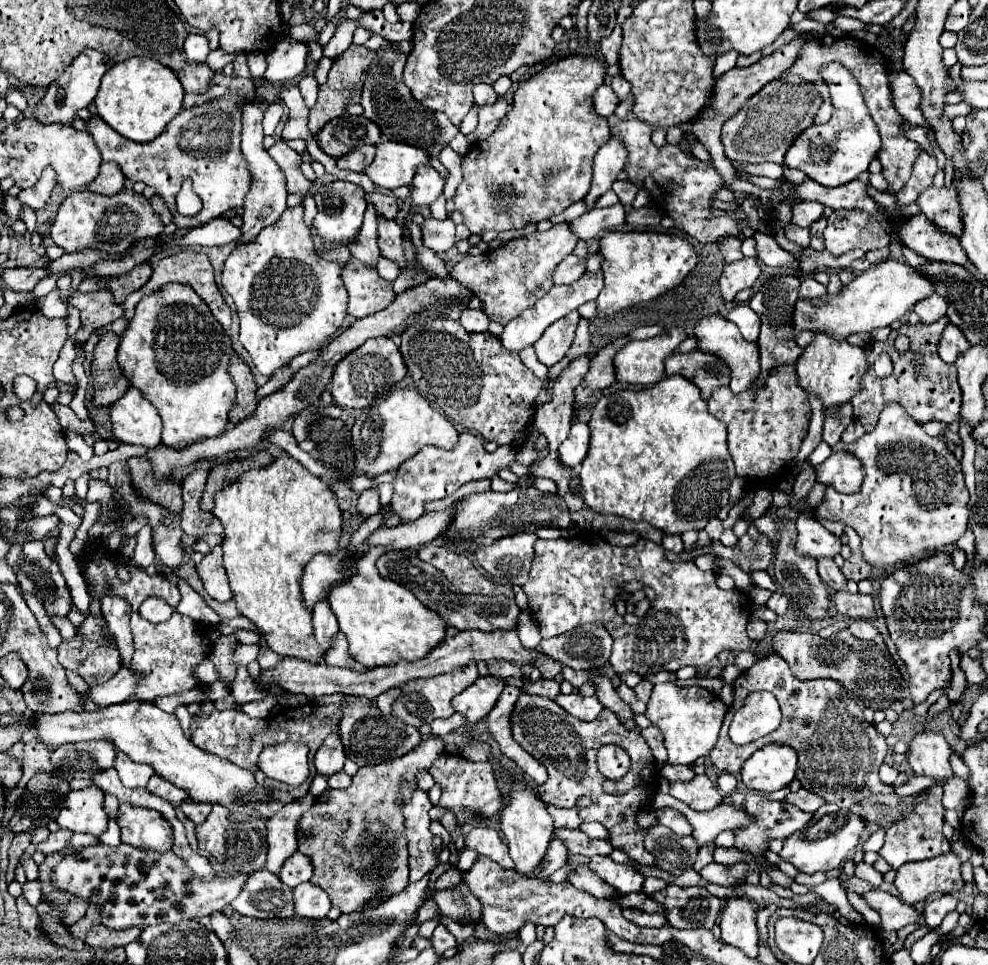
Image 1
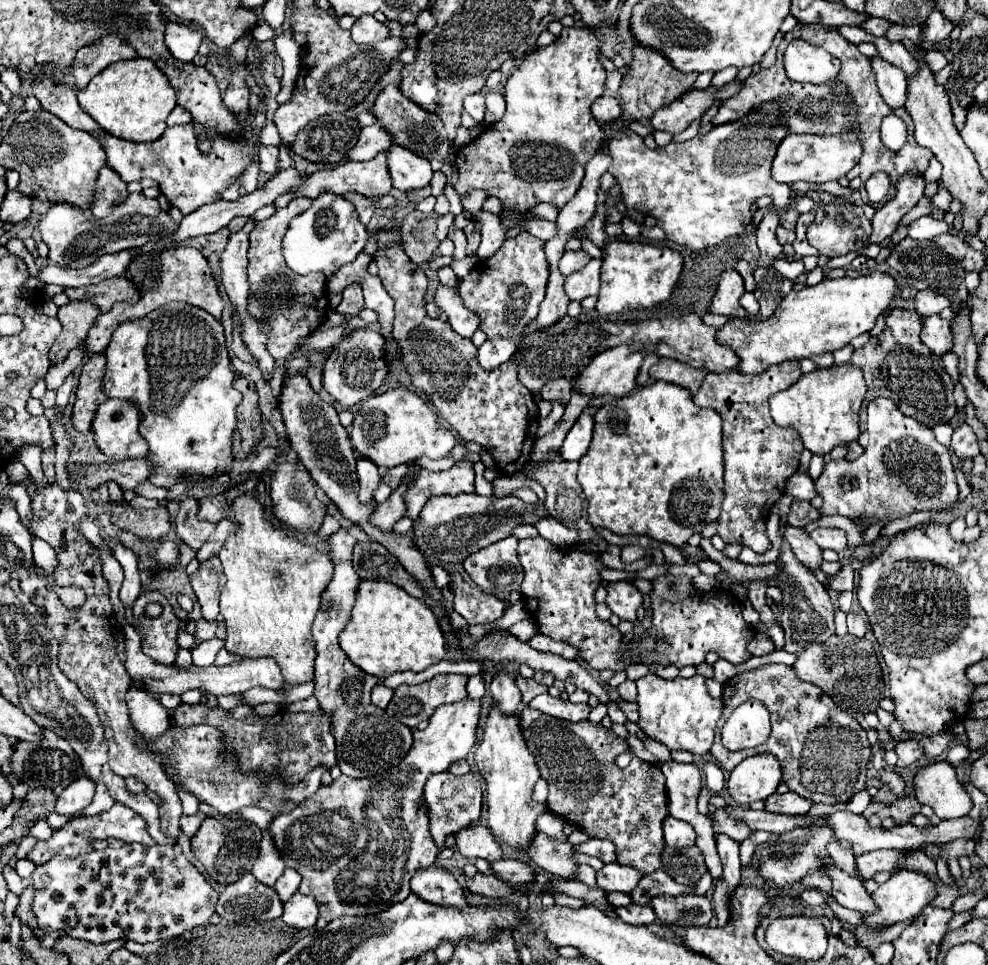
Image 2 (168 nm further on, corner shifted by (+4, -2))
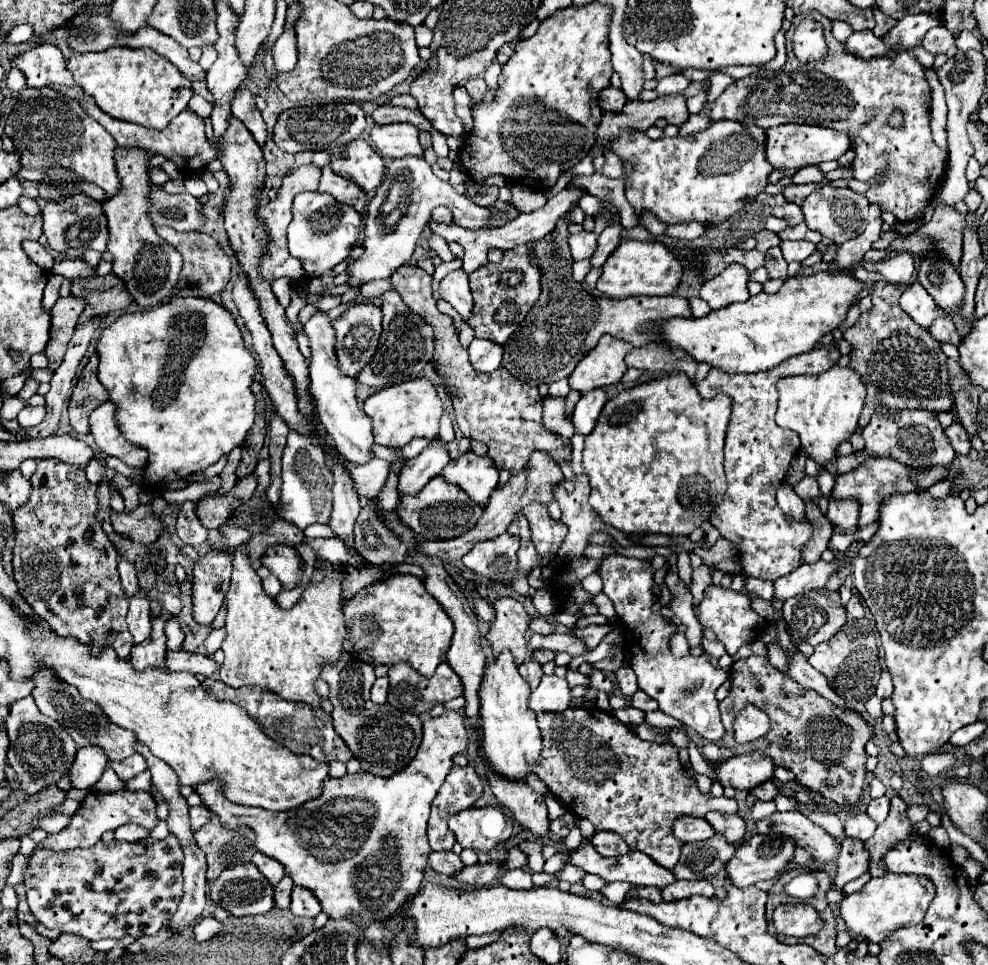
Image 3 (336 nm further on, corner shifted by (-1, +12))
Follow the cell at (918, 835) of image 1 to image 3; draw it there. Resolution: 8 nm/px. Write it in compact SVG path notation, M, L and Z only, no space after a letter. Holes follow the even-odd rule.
M845 838L841 844L841 852L837 856L837 874L833 888L841 890L849 880L859 878L867 870L869 870L869 852L865 850L863 842Z

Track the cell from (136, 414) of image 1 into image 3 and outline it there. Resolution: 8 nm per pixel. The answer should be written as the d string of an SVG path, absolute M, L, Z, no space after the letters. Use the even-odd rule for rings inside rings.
M111 402L95 408L89 418L91 434L95 438L95 444L109 456L117 456L131 468L141 468L147 460L147 450L139 446L131 446L123 434L119 434L119 428L115 426L115 406Z

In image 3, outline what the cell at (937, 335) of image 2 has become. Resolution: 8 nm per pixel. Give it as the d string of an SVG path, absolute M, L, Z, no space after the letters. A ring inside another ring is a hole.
M913 282L903 290L899 298L899 306L923 328L927 328L939 316L943 316L943 310L935 306L935 300L929 296L929 292L919 282Z

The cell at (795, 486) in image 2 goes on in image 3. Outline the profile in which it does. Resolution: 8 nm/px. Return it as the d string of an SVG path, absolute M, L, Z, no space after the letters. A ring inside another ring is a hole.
M805 476L797 486L795 486L795 492L805 500L805 502L811 502L815 498L819 498L819 486L817 486L817 480L811 478L811 476Z

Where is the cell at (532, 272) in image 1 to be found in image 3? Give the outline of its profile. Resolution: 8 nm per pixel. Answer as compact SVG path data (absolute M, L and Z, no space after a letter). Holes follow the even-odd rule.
M529 242L507 250L499 264L487 264L483 266L483 270L469 276L469 286L473 294L473 314L467 324L475 330L475 338L505 344L507 338L523 322L531 306L537 302L541 294L541 274L529 256L533 244L535 242Z

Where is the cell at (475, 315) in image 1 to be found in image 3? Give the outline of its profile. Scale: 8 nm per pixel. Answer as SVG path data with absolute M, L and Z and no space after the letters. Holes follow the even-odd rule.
M455 270L455 272L447 274L439 284L439 294L463 316L463 320L467 320L471 316L473 296L469 290L469 278L467 278L467 274L463 274L463 270Z

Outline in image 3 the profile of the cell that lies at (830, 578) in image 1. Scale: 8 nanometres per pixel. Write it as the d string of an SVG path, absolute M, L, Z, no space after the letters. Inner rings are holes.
M783 482L777 490L777 504L789 518L803 518L805 516L805 502L795 494L793 486Z

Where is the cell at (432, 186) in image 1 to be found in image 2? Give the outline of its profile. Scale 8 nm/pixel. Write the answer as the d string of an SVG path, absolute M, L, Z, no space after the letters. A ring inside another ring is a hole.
M392 144L388 152L390 152L388 160L390 176L394 180L394 188L408 192L426 188L430 184L432 168L428 160L414 156L414 152L406 152L406 148L398 148L398 144Z

